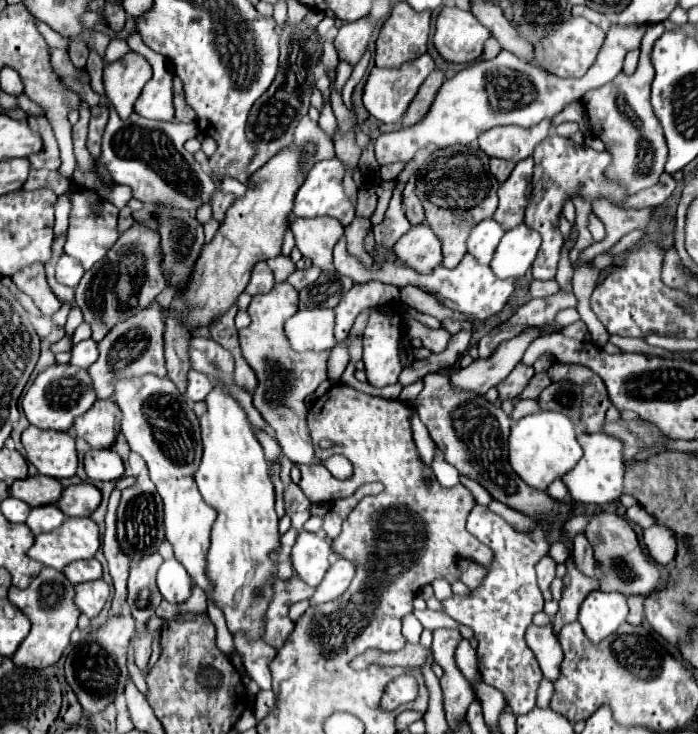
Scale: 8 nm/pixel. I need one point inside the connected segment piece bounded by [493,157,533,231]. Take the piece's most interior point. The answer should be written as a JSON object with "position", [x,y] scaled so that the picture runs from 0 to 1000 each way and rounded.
{"position":[734,264]}

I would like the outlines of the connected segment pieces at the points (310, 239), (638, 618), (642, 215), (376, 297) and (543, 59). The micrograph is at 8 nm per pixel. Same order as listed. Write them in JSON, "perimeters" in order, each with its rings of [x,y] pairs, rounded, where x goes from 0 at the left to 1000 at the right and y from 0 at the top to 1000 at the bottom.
{"perimeters":[[[[451,296],[451,298],[420,298],[417,312],[423,317],[423,331],[428,342],[448,356],[448,361],[466,366],[466,372],[480,369],[477,366],[477,337],[491,323],[491,307],[477,296]]],[[[907,811],[907,813],[898,816],[898,824],[901,824],[898,846],[904,851],[918,851],[921,849],[921,819],[924,819],[924,813],[918,813],[918,811]]],[[[858,268],[850,274],[850,290],[855,290],[855,296],[864,301],[870,323],[864,328],[852,328],[850,334],[844,334],[832,347],[838,353],[850,353],[858,345],[872,342],[893,320],[904,317],[907,312],[921,312],[927,309],[930,301],[936,301],[941,285],[918,285],[918,287],[907,287],[907,285],[887,285],[878,282],[867,268]]],[[[529,383],[520,388],[506,388],[480,418],[480,459],[489,465],[500,456],[509,432],[523,418],[560,418],[572,407],[566,388],[552,388],[540,383]]],[[[818,23],[815,29],[804,31],[792,48],[784,48],[764,61],[764,78],[775,94],[784,94],[798,105],[835,105],[838,97],[850,89],[864,53],[867,45],[861,37],[844,31],[838,23]]]]}

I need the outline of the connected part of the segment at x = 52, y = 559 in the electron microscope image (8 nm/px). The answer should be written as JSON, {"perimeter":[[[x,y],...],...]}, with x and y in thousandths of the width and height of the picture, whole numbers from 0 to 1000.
{"perimeter":[[[130,704],[93,707],[82,723],[50,732],[50,743],[42,748],[42,759],[59,764],[67,772],[90,778],[93,770],[113,762],[130,762],[142,748],[142,718]]]}

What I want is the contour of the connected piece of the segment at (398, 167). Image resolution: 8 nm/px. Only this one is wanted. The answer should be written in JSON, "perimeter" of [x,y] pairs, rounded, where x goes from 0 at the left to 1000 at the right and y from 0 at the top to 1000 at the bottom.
{"perimeter":[[[563,222],[563,225],[549,225],[546,228],[546,241],[549,244],[569,244],[569,238],[580,230],[580,222]]]}

